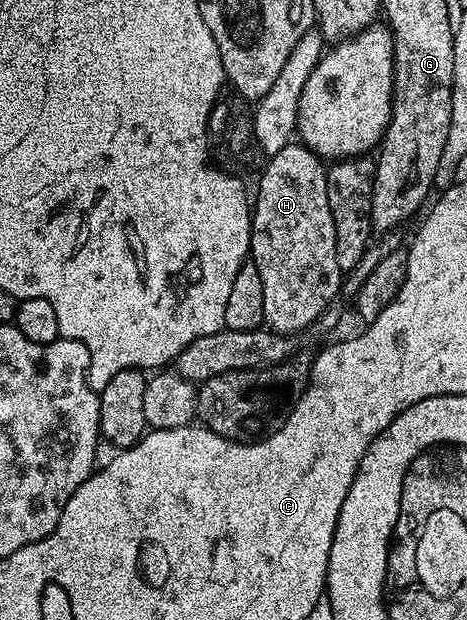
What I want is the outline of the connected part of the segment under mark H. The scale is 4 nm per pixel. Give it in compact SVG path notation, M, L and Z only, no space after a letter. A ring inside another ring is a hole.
M292 141L266 162L267 168L259 179L259 192L253 195L249 259L257 265L257 273L261 273L261 286L265 292L264 324L279 335L291 337L296 334L294 331L306 332L321 313L336 302L335 294L339 287L341 291L344 286L345 275L337 265L335 226L327 192L328 168L324 160L307 147Z

